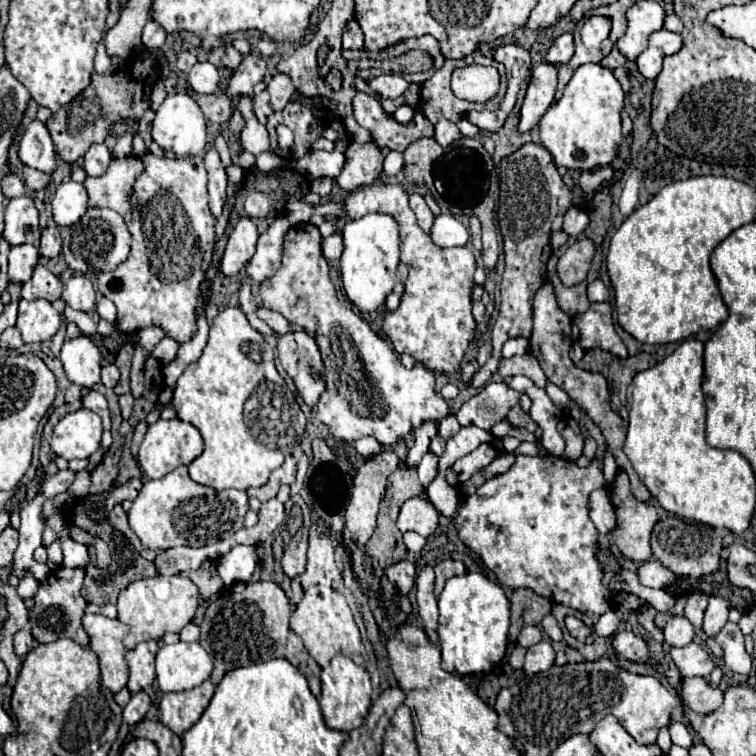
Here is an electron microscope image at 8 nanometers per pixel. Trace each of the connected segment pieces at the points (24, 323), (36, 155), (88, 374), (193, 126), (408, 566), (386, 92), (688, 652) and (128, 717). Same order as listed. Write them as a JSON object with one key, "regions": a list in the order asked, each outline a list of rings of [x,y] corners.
{"regions":[[[[20,299],[16,327],[22,331],[24,343],[44,343],[52,339],[58,333],[60,323],[62,317],[50,301]]],[[[34,119],[22,133],[18,145],[18,157],[24,165],[52,173],[56,169],[56,151],[46,125]]],[[[78,335],[74,339],[66,339],[60,351],[60,359],[72,383],[80,387],[92,387],[100,381],[102,355],[90,337]]],[[[184,91],[170,93],[156,111],[156,117],[152,121],[152,137],[166,153],[172,153],[176,157],[202,155],[206,145],[206,121],[198,103]]],[[[408,559],[398,561],[396,565],[388,567],[384,573],[400,589],[400,593],[404,593],[404,595],[412,589],[412,585],[416,581],[416,565],[412,561],[408,561]]],[[[380,75],[370,81],[370,89],[384,99],[394,99],[408,89],[408,81],[400,75]]],[[[696,641],[684,647],[672,647],[670,655],[684,677],[706,677],[714,669],[710,653]]],[[[138,691],[132,695],[130,703],[124,707],[124,723],[136,725],[138,721],[144,719],[146,711],[150,709],[150,697],[144,691]]]]}

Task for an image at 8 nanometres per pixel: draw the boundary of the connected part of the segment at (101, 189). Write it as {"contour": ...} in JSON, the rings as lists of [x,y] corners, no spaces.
{"contour":[[[122,157],[112,159],[106,175],[102,177],[86,177],[84,187],[90,197],[92,207],[110,207],[120,215],[130,211],[130,195],[132,185],[142,171],[142,161],[138,157]]]}

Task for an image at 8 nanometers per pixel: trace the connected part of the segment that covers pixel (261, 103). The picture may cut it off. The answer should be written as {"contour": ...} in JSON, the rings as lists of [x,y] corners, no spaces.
{"contour":[[[262,91],[260,95],[254,97],[254,115],[258,117],[258,121],[262,121],[262,125],[268,121],[268,117],[272,115],[272,107],[270,107],[270,95],[268,91]]]}

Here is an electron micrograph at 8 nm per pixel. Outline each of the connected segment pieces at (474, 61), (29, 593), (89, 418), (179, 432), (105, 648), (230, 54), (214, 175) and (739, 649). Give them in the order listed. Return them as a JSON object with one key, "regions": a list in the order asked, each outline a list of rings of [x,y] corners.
{"regions":[[[[474,51],[472,55],[458,59],[458,61],[444,61],[442,69],[436,69],[430,79],[422,83],[422,113],[436,125],[440,119],[458,121],[462,119],[470,109],[482,109],[482,105],[468,103],[458,99],[450,89],[450,77],[452,71],[466,65],[494,65],[492,59],[486,59],[480,55],[480,51]]],[[[24,573],[22,577],[20,577],[20,581],[18,581],[18,595],[22,597],[22,599],[28,599],[28,597],[34,597],[36,595],[36,591],[38,591],[38,581],[36,581],[36,577],[32,575],[32,573]]],[[[78,409],[60,419],[54,427],[50,447],[64,459],[88,459],[100,447],[102,421],[90,409]]],[[[158,419],[154,425],[148,427],[148,433],[140,445],[138,463],[148,479],[160,479],[166,473],[174,471],[178,465],[190,465],[202,451],[204,451],[202,435],[194,425],[184,423],[180,419],[172,419],[172,421]]],[[[102,613],[84,615],[82,625],[90,637],[90,649],[100,659],[102,685],[112,693],[118,693],[122,687],[126,687],[130,673],[126,661],[126,647],[122,643],[130,627],[120,623],[118,619],[108,619]]],[[[226,45],[226,53],[224,53],[224,57],[222,57],[222,63],[224,63],[224,67],[228,67],[228,69],[236,69],[236,67],[242,63],[242,55],[240,55],[232,45]]],[[[208,149],[204,155],[204,165],[208,171],[208,193],[210,193],[210,209],[216,217],[220,217],[224,201],[226,201],[226,171],[220,163],[220,155],[216,149]]],[[[726,623],[724,629],[718,633],[716,641],[724,649],[724,663],[730,671],[740,675],[750,675],[752,671],[752,657],[744,649],[744,635],[736,623]]]]}

